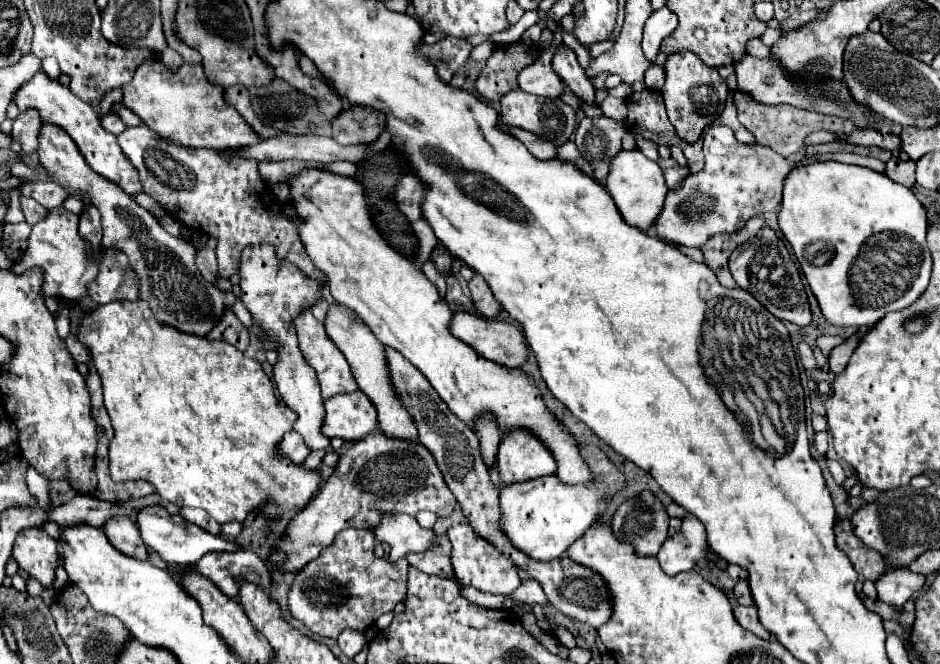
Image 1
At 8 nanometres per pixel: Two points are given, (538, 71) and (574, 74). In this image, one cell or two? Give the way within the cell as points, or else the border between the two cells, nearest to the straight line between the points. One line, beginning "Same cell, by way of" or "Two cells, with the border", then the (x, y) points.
Two cells, with the border (563, 45), (557, 48), (553, 56), (552, 66), (553, 70), (561, 77), (565, 86)

